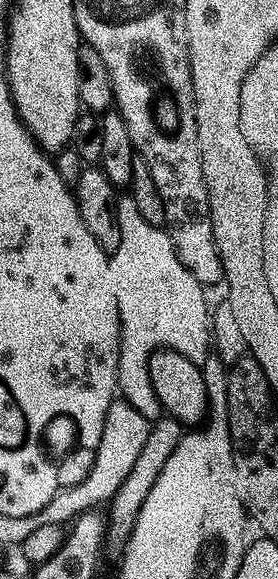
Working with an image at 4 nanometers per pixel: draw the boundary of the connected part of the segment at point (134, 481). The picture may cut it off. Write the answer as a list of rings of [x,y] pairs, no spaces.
[[[162,418],[153,420],[148,433],[148,441],[144,441],[144,449],[140,449],[140,457],[136,457],[136,465],[132,465],[128,477],[124,477],[120,489],[116,489],[116,493],[108,501],[110,516],[107,519],[105,516],[104,519],[104,543],[105,546],[107,543],[115,553],[125,551],[126,542],[130,539],[132,529],[136,525],[136,517],[144,505],[144,497],[152,493],[152,485],[156,485],[156,477],[160,477],[160,469],[164,469],[164,461],[172,457],[172,449],[176,449],[176,445],[180,445],[182,440],[183,424],[176,419]]]

